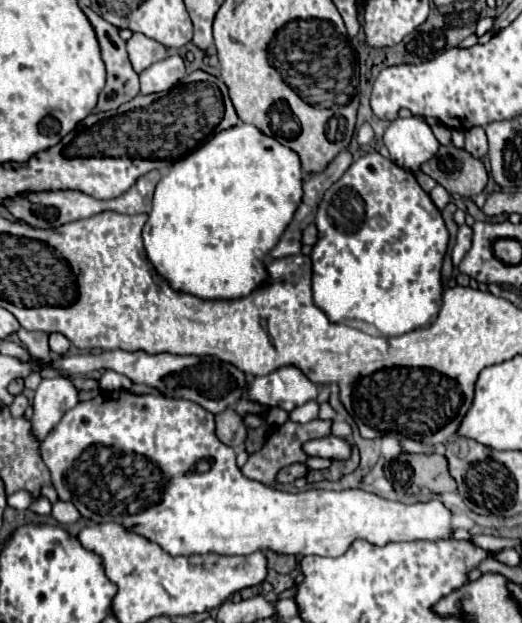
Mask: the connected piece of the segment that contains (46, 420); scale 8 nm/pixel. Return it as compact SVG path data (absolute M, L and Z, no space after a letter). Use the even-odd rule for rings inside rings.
M53 377L43 379L35 391L33 399L33 433L37 439L43 439L59 419L77 405L77 389L71 379L67 377Z

